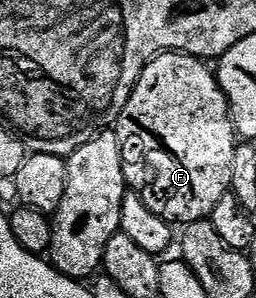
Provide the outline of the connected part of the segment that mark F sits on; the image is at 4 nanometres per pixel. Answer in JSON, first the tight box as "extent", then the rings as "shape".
{"extent":[113,52,237,224],"shape":[[[168,52],[157,55],[141,72],[141,76],[137,80],[137,84],[125,104],[125,108],[119,113],[118,119],[113,126],[115,134],[119,137],[119,143],[121,144],[123,171],[125,172],[125,180],[127,181],[128,187],[130,187],[134,193],[139,194],[141,200],[145,200],[147,207],[153,212],[157,212],[157,216],[161,216],[165,221],[172,224],[202,222],[210,219],[213,208],[217,208],[217,200],[221,200],[229,193],[231,181],[233,180],[233,152],[237,145],[235,121],[231,119],[231,109],[227,103],[225,92],[219,86],[216,71],[212,69],[212,67],[210,70],[207,66],[210,65],[208,65],[204,59],[195,58],[191,54]]]}

